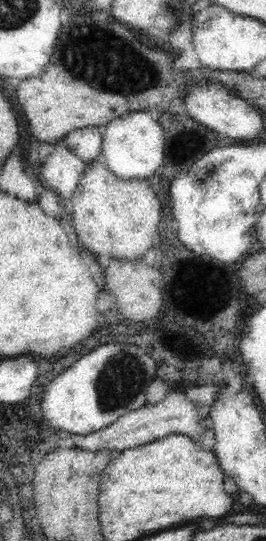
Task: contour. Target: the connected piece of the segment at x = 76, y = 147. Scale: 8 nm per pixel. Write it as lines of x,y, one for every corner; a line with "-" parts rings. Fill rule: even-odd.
106,125
101,126
85,126
85,128
77,128
73,132
69,132
68,136
63,138
64,145
70,148
83,162
93,162
99,154
102,154
102,141
104,138
104,130

